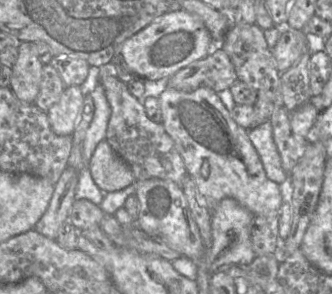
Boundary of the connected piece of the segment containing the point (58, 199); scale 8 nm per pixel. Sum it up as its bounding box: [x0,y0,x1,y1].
[33,166,78,240]

